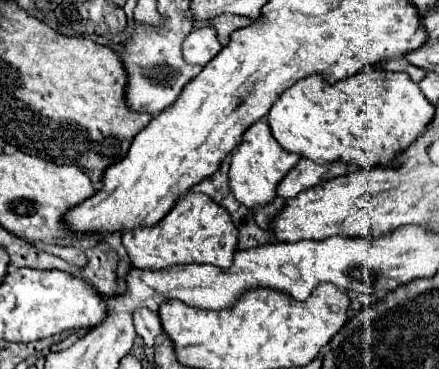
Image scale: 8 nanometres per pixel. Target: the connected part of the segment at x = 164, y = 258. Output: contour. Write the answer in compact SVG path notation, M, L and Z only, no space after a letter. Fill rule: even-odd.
M187 192L171 212L151 228L137 228L123 234L123 246L135 268L167 268L173 264L213 264L227 270L237 250L237 228L231 216L205 194Z

